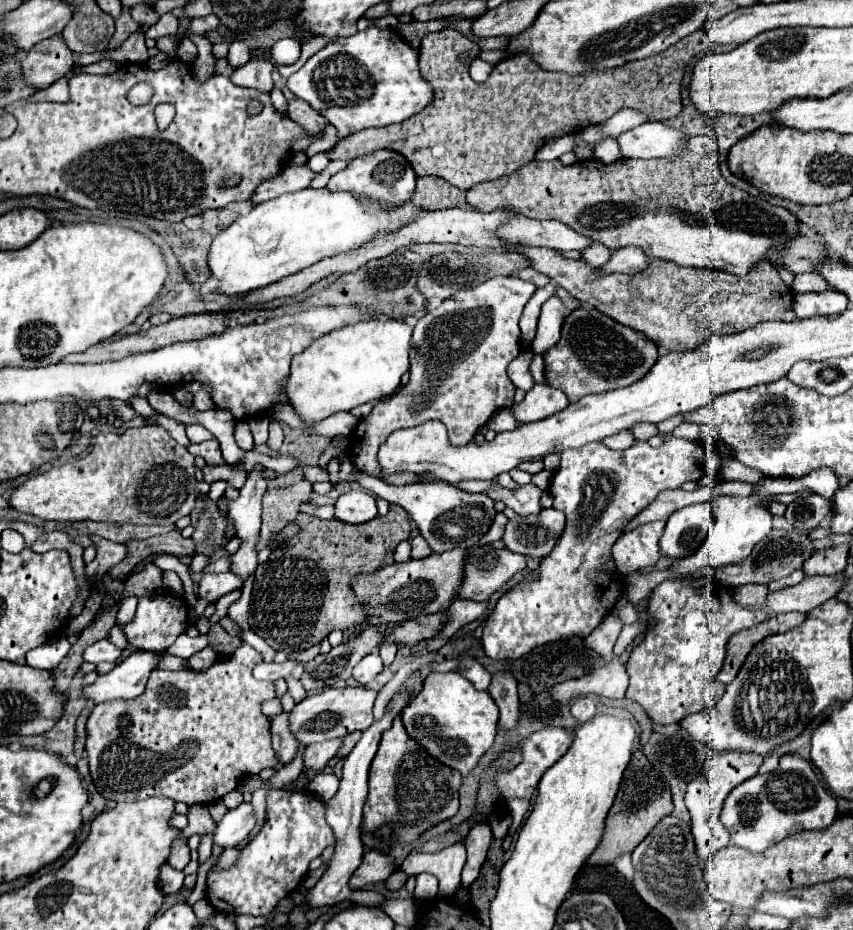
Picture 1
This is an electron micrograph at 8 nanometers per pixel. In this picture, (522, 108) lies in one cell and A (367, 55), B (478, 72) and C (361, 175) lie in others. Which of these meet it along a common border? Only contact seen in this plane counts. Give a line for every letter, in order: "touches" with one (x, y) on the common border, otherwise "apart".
A: touches (408, 117)
B: touches (474, 79)
C: touches (389, 150)

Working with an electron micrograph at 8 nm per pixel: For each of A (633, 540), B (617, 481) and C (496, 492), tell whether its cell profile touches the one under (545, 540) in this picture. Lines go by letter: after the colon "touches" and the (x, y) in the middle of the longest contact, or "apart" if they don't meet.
A: apart
B: touches (561, 532)
C: touches (528, 514)

